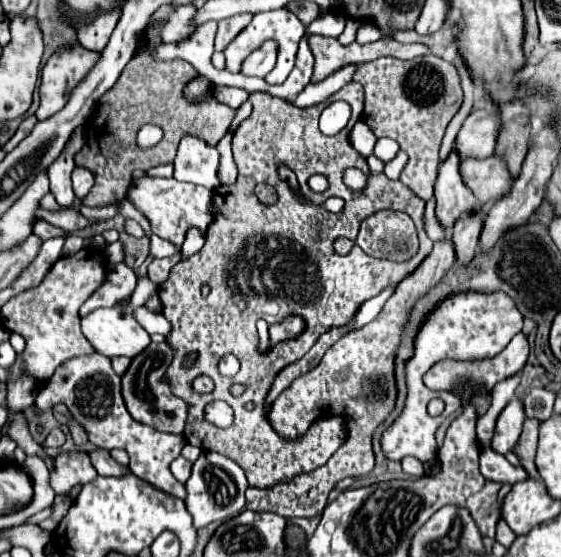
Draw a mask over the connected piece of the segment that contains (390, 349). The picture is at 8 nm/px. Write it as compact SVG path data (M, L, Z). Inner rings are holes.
M446 231L444 241L436 241L432 253L422 261L422 265L406 277L398 291L386 301L382 311L376 315L374 321L346 333L338 343L334 343L322 357L322 361L310 369L308 373L300 375L292 381L288 389L284 389L278 399L272 403L270 419L278 433L286 439L300 437L308 423L314 423L322 417L338 415L344 419L348 429L346 443L328 459L326 465L318 467L312 473L304 473L304 477L296 477L294 481L274 485L270 489L254 489L246 491L246 509L252 511L274 511L286 519L294 517L312 517L326 507L328 493L332 487L344 479L354 475L366 475L374 467L372 459L372 433L376 425L380 425L390 411L394 409L396 401L396 383L394 383L394 349L400 341L400 327L408 317L410 307L414 301L424 295L432 285L436 285L444 273L454 265L456 253L450 231Z

